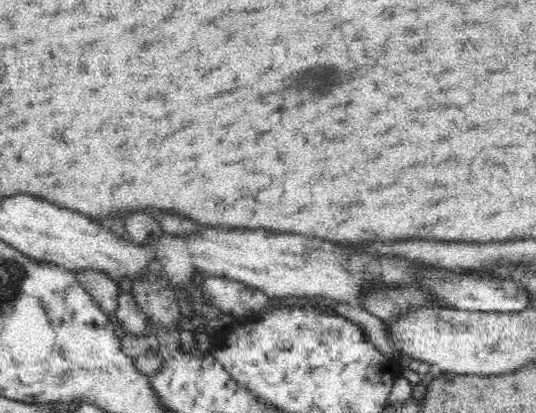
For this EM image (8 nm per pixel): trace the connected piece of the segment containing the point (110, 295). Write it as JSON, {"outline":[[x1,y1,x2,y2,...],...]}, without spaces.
{"outline":[[84,271,77,273,80,286,93,298,106,316,117,315,120,292,123,288,104,273]]}

